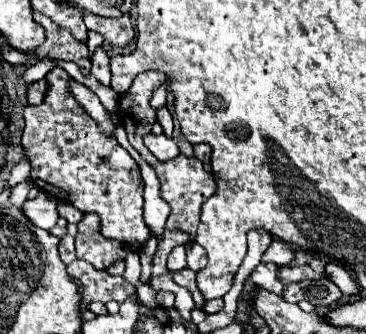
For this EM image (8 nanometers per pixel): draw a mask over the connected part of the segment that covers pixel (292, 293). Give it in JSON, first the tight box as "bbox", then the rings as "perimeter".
{"bbox":[283,279,343,309],"perimeter":[[[315,279],[315,281],[297,281],[291,285],[285,285],[285,295],[283,299],[287,303],[299,303],[299,301],[309,301],[317,309],[331,309],[335,303],[339,303],[343,293],[339,287],[329,279]]]}

